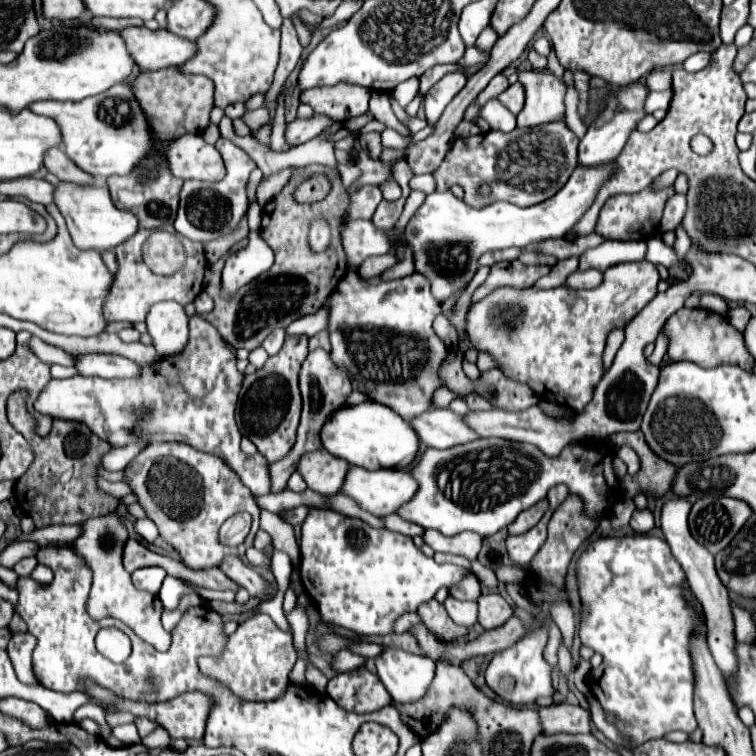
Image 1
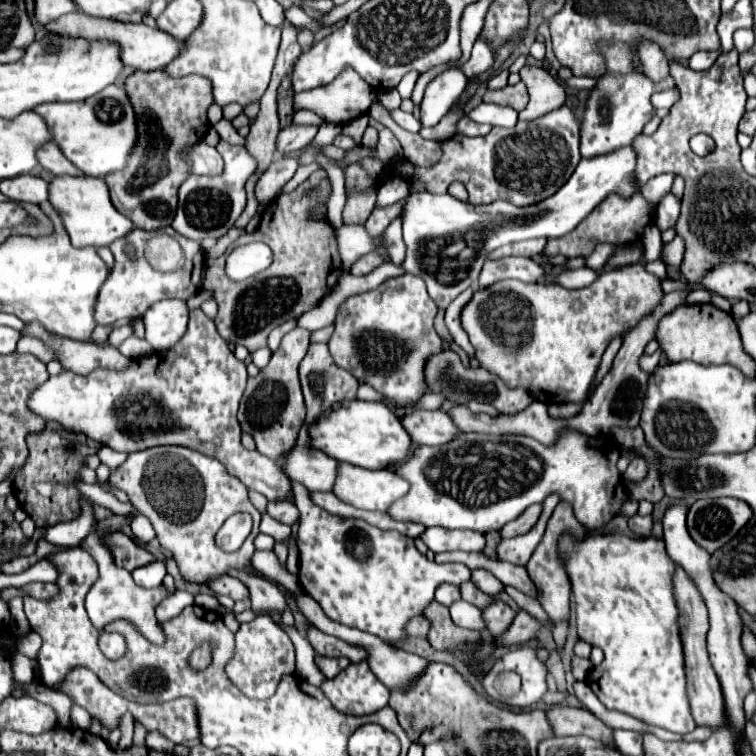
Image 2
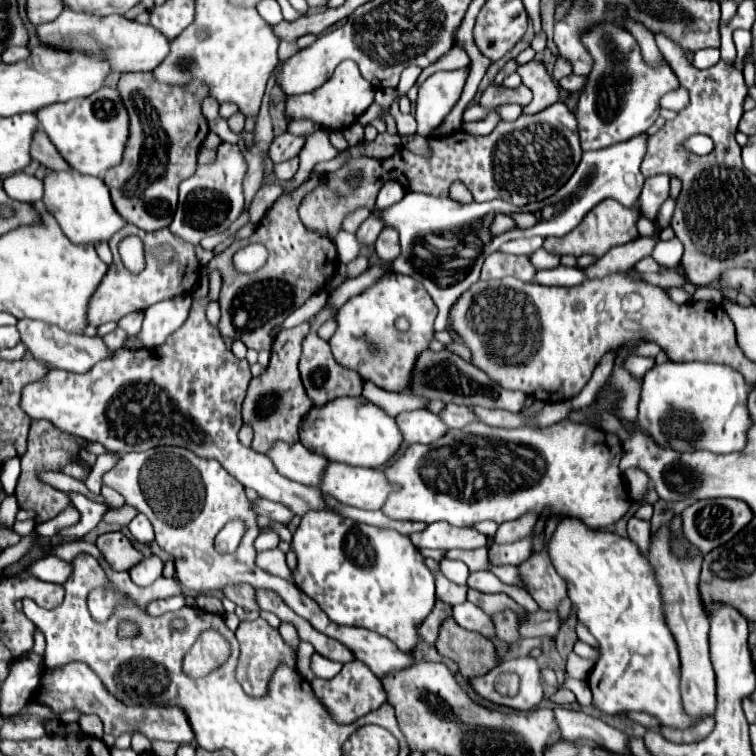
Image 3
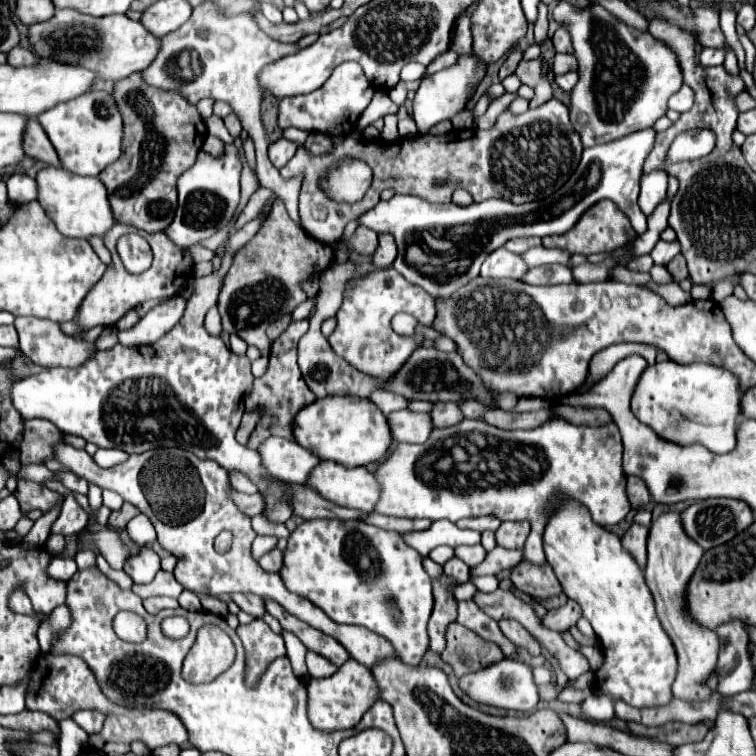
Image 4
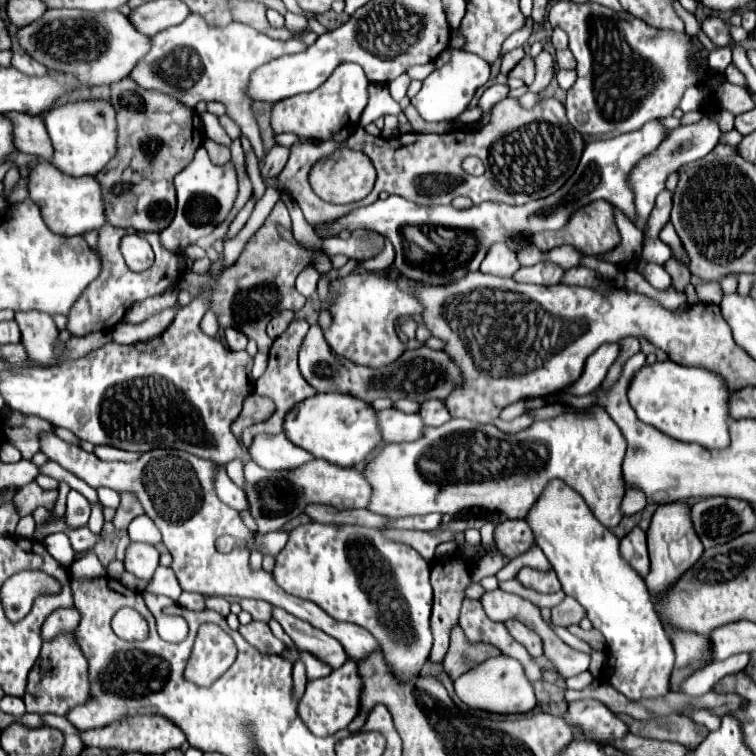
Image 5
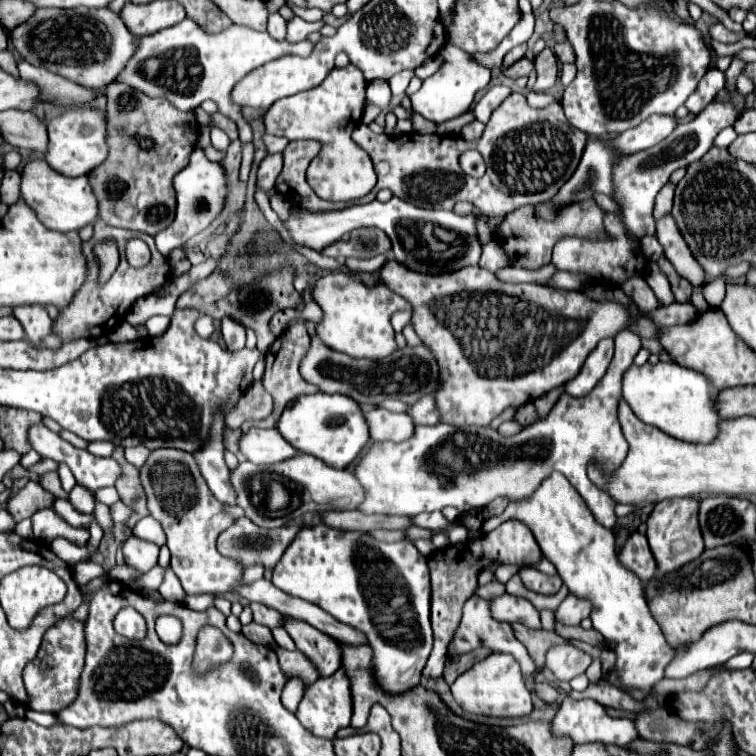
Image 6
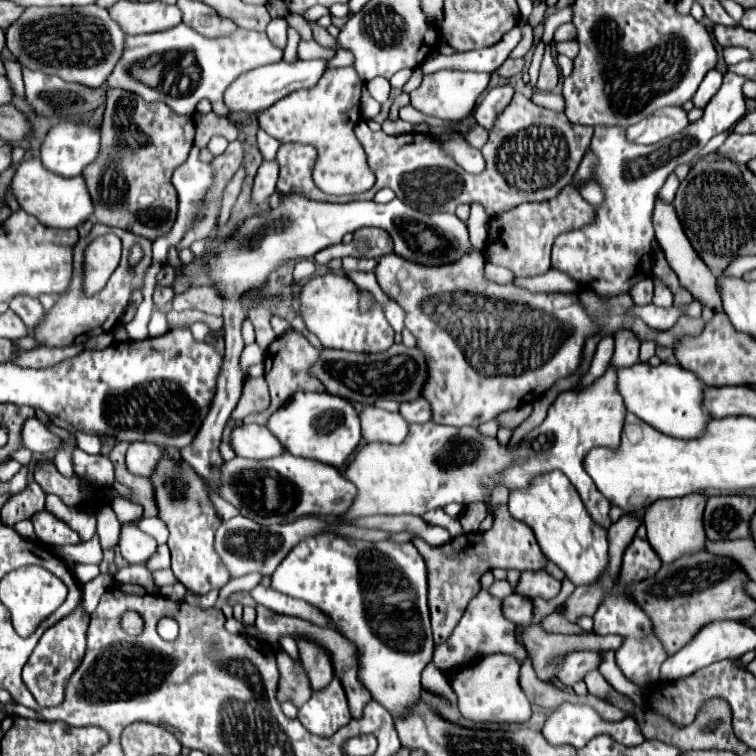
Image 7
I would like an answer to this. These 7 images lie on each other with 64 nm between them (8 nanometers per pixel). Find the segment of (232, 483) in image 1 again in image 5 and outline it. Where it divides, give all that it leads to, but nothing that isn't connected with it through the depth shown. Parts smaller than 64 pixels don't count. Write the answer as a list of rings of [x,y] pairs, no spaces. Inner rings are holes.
[[[42,434],[42,452],[58,462],[68,472],[76,474],[80,480],[90,484],[92,488],[112,488],[116,492],[130,492],[144,508],[144,512],[154,520],[162,534],[162,542],[172,554],[172,570],[186,592],[198,592],[202,596],[236,596],[236,598],[256,598],[266,600],[272,606],[284,608],[292,616],[310,622],[314,628],[326,632],[328,636],[336,638],[350,660],[362,662],[366,660],[374,650],[380,650],[378,640],[366,630],[356,624],[338,622],[332,616],[328,616],[324,610],[320,610],[314,602],[302,600],[298,596],[292,596],[284,592],[274,576],[266,570],[252,570],[248,558],[248,538],[252,538],[252,532],[244,524],[240,512],[224,504],[214,488],[216,480],[216,466],[210,460],[200,460],[198,456],[192,456],[182,450],[166,450],[156,448],[150,452],[144,452],[136,462],[102,462],[94,454],[84,452],[80,446],[72,446],[64,440],[60,440],[54,434]],[[230,534],[236,538],[236,546],[230,554],[220,554],[214,548],[214,542],[218,536]]]

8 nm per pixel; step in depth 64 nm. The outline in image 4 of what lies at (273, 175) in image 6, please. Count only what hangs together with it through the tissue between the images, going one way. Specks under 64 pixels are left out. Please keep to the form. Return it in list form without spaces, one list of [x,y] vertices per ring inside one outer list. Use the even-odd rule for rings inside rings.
[[[280,138],[280,140],[276,140],[274,144],[268,146],[268,156],[270,156],[272,164],[274,164],[276,168],[280,168],[280,166],[284,166],[284,164],[296,154],[298,148],[300,148],[300,144],[290,142],[290,140],[286,140],[286,138]]]

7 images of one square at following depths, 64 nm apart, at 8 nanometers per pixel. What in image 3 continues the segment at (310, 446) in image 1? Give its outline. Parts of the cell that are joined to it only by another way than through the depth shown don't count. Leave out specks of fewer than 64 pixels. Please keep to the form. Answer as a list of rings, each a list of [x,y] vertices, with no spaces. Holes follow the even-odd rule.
[[[322,308],[318,314],[316,314],[316,322],[312,324],[310,328],[310,334],[306,336],[304,340],[304,352],[302,352],[302,358],[300,358],[300,376],[302,376],[302,384],[306,388],[306,394],[308,398],[312,400],[312,406],[324,406],[336,398],[342,398],[342,396],[360,396],[362,392],[362,380],[360,376],[356,376],[356,372],[348,370],[348,368],[340,368],[340,364],[336,364],[336,360],[332,358],[332,352],[330,352],[330,346],[328,342],[324,342],[322,338],[316,336],[316,328],[326,322],[330,318],[330,312],[328,308]]]

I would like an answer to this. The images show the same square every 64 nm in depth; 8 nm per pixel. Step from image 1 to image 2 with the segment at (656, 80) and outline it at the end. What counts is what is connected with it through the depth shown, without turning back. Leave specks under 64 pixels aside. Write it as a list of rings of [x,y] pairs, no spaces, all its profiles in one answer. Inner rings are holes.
[[[648,42],[648,44],[642,44],[640,48],[640,58],[644,60],[644,74],[650,76],[650,80],[654,82],[662,82],[670,70],[668,70],[668,62],[664,60],[664,54],[660,52],[660,48],[656,48],[656,44]]]

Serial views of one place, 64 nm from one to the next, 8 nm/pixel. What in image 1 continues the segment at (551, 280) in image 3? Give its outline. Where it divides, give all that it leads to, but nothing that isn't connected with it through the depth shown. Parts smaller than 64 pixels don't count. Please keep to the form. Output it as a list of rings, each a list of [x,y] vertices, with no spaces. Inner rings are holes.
[[[588,270],[588,272],[574,272],[568,276],[566,280],[566,286],[568,288],[596,288],[600,286],[604,280],[604,274],[600,270]]]

